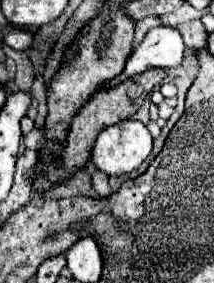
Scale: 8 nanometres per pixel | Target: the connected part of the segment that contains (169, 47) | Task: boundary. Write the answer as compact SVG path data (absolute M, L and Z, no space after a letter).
M170 26L152 28L144 36L144 40L136 48L132 48L124 72L116 80L112 80L108 86L102 86L100 90L108 90L110 86L130 76L142 74L144 70L150 70L150 68L178 66L182 62L182 52L184 52L184 42L176 28L170 28Z

